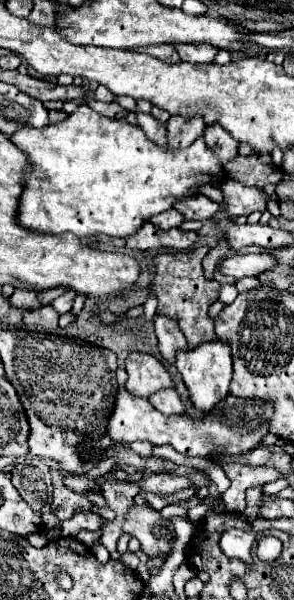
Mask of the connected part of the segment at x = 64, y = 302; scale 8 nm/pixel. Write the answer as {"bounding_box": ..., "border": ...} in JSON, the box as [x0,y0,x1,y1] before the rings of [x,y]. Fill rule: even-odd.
{"bounding_box":[52,290,76,314],"border":[[[68,290],[66,294],[62,294],[60,298],[56,298],[56,300],[52,302],[52,308],[54,308],[58,314],[66,314],[66,312],[70,312],[72,302],[74,302],[74,296],[76,296],[76,292]]]}

